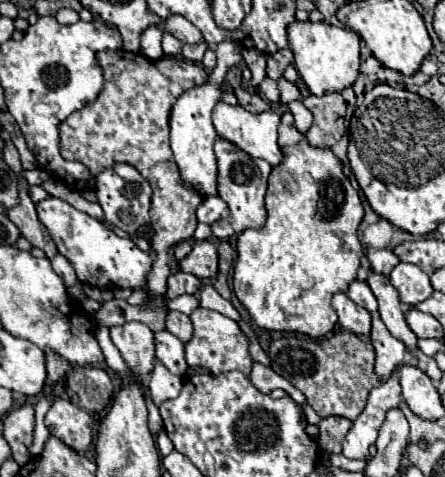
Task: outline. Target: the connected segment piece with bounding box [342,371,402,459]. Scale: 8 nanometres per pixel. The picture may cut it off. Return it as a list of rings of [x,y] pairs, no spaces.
[[[394,371],[390,379],[370,391],[362,415],[358,415],[354,427],[342,441],[342,455],[348,459],[362,459],[364,455],[368,455],[368,447],[376,443],[378,429],[384,423],[386,411],[390,407],[398,407],[400,402],[401,387]]]

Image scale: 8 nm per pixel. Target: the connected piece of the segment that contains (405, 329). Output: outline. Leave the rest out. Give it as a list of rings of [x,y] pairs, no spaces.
[[[370,273],[368,277],[368,285],[372,289],[372,293],[378,299],[380,305],[380,317],[384,321],[384,325],[388,327],[388,331],[400,339],[412,353],[418,349],[416,341],[418,337],[412,333],[412,329],[408,327],[408,323],[404,321],[404,313],[400,309],[400,299],[398,299],[398,291],[390,285],[388,277],[378,275],[378,273]]]

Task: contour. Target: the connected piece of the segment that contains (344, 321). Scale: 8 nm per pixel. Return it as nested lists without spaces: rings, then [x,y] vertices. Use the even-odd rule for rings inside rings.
[[[336,293],[332,297],[332,307],[336,311],[339,324],[356,335],[370,335],[370,313],[358,307],[346,293]]]

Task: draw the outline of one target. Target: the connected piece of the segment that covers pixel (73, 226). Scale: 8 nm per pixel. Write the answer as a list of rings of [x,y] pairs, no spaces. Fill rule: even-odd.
[[[48,197],[36,205],[38,209],[38,219],[42,225],[48,229],[52,235],[58,251],[68,257],[72,263],[78,281],[84,285],[92,285],[98,289],[146,289],[146,279],[152,269],[154,259],[152,257],[140,257],[140,247],[136,241],[144,237],[152,225],[146,223],[138,227],[136,235],[130,237],[120,237],[114,231],[106,229],[104,223],[92,219],[90,215],[74,209],[70,203],[58,199],[58,197]]]

